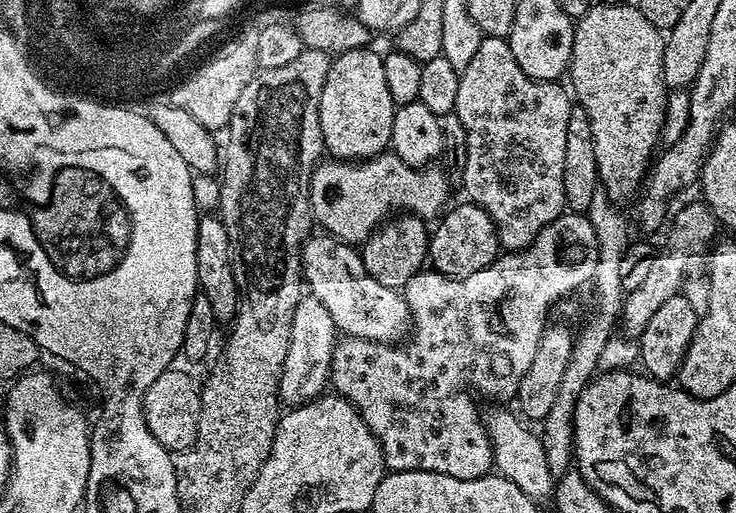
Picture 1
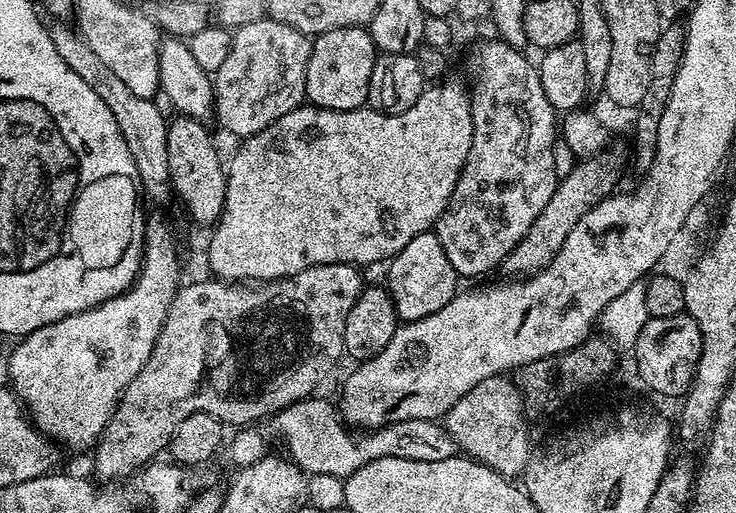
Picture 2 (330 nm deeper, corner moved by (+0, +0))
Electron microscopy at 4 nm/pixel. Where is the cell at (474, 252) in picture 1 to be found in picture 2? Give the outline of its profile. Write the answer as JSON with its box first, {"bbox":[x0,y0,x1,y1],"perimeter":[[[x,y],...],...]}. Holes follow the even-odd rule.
{"bbox":[387,230,458,321],"perimeter":[[[429,230],[418,234],[418,238],[410,238],[400,253],[392,257],[387,268],[388,297],[401,321],[426,318],[434,314],[434,310],[442,310],[442,306],[458,294],[456,271],[450,266],[450,258],[446,258],[446,250],[442,250],[442,242],[438,242],[435,231]]]}

